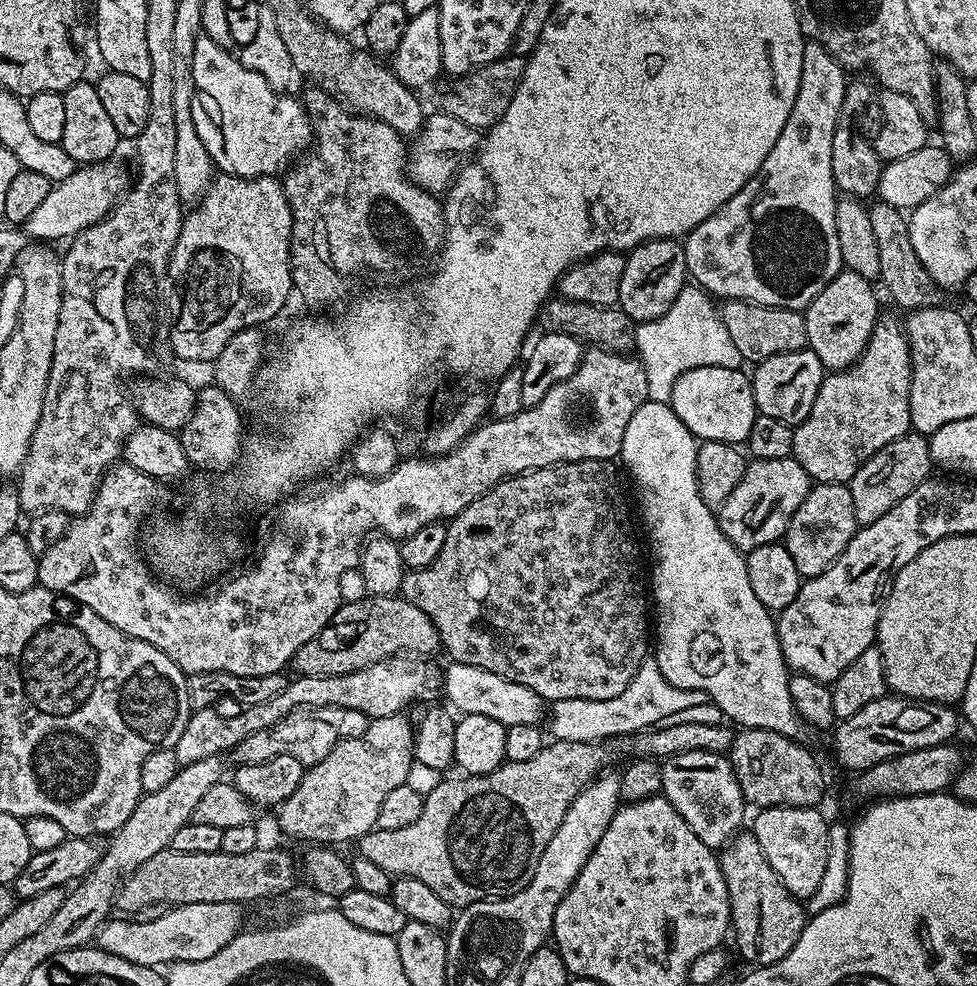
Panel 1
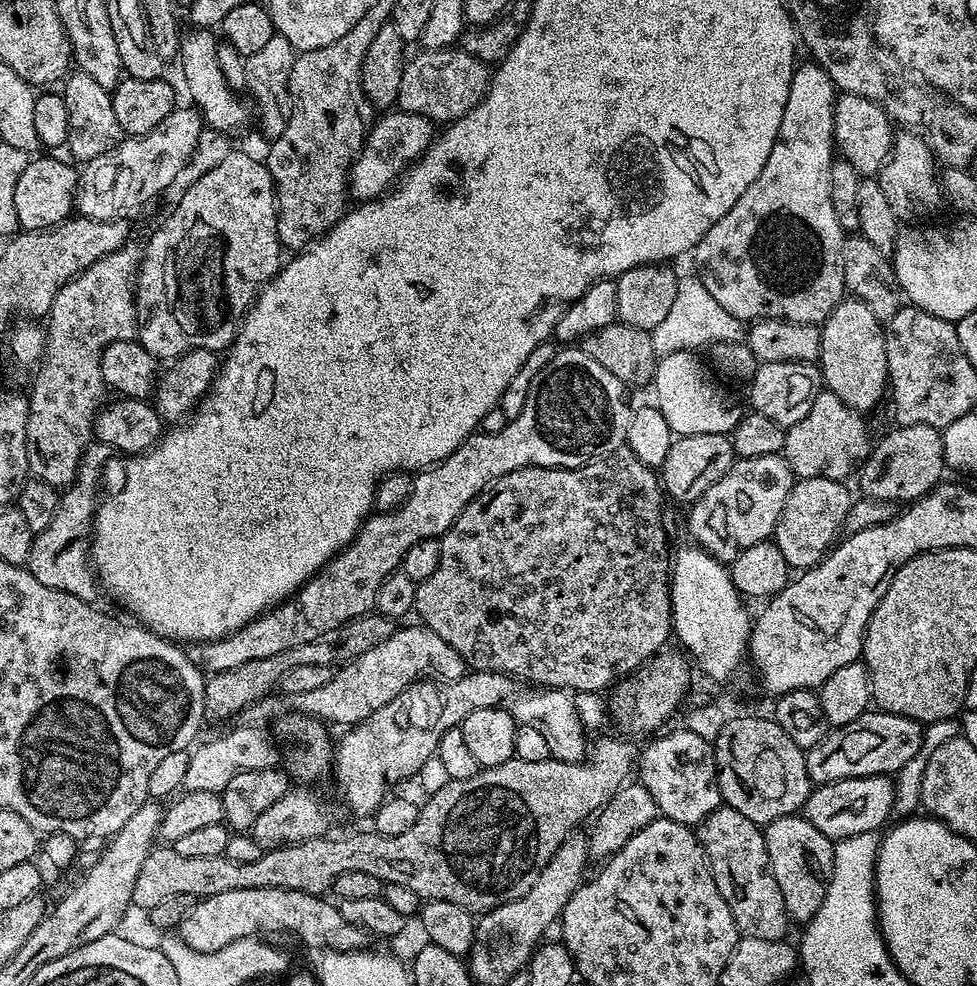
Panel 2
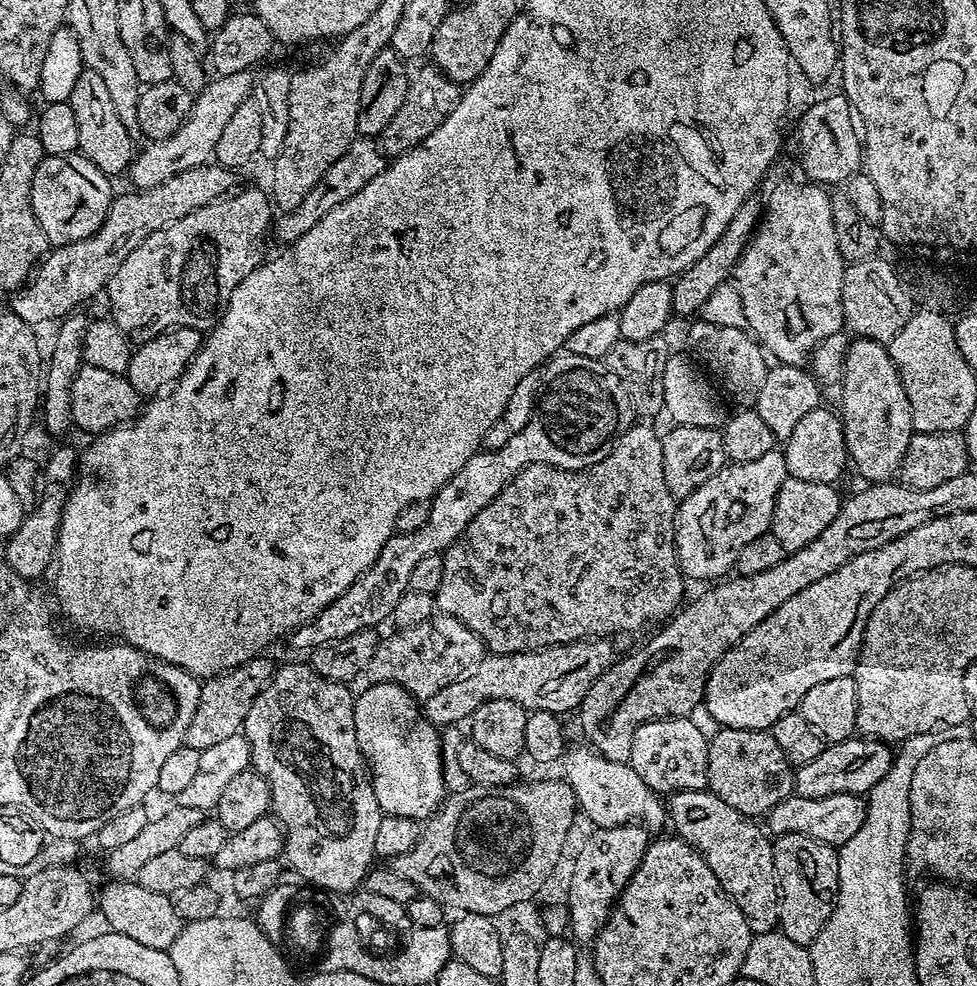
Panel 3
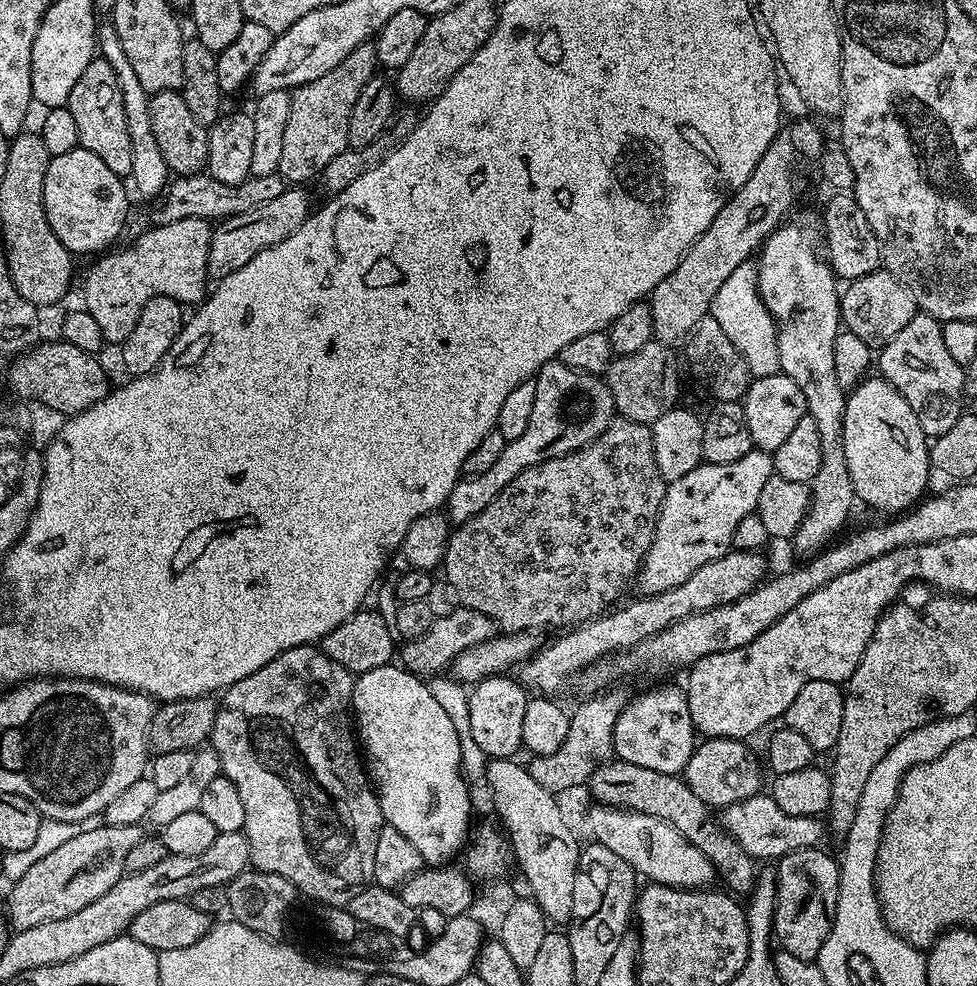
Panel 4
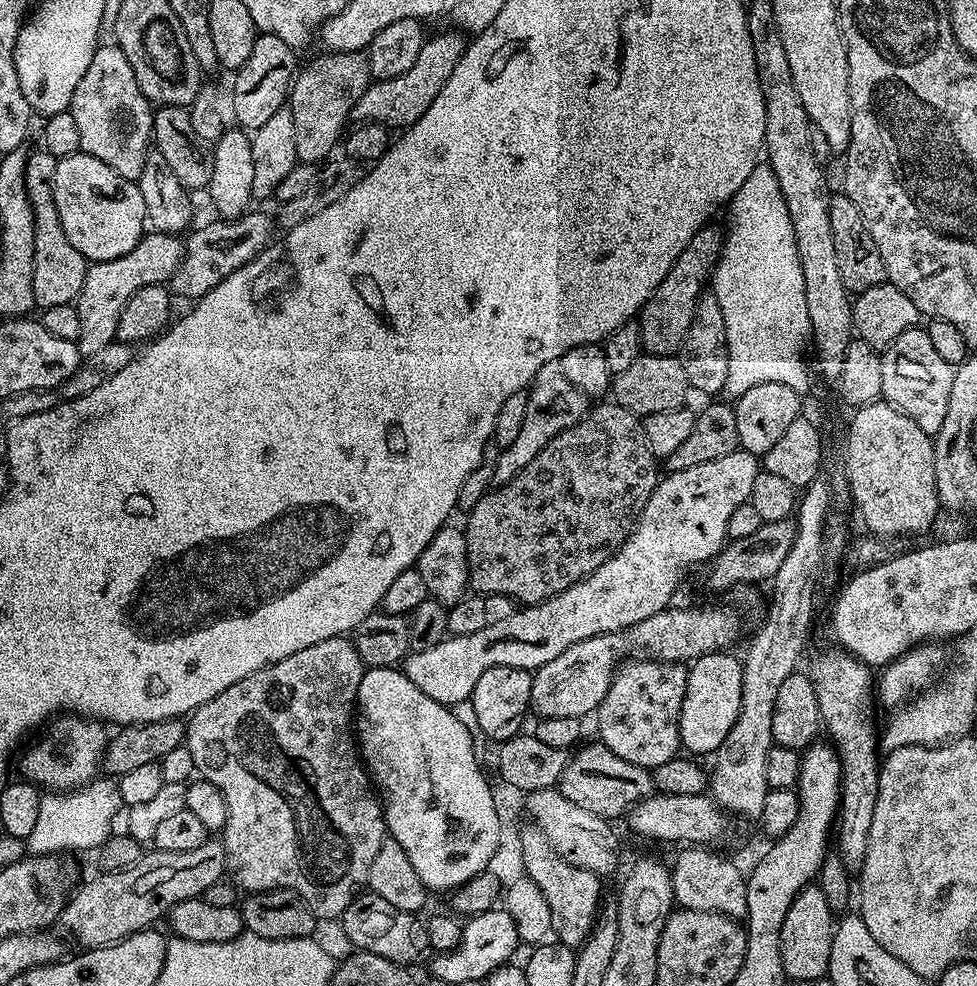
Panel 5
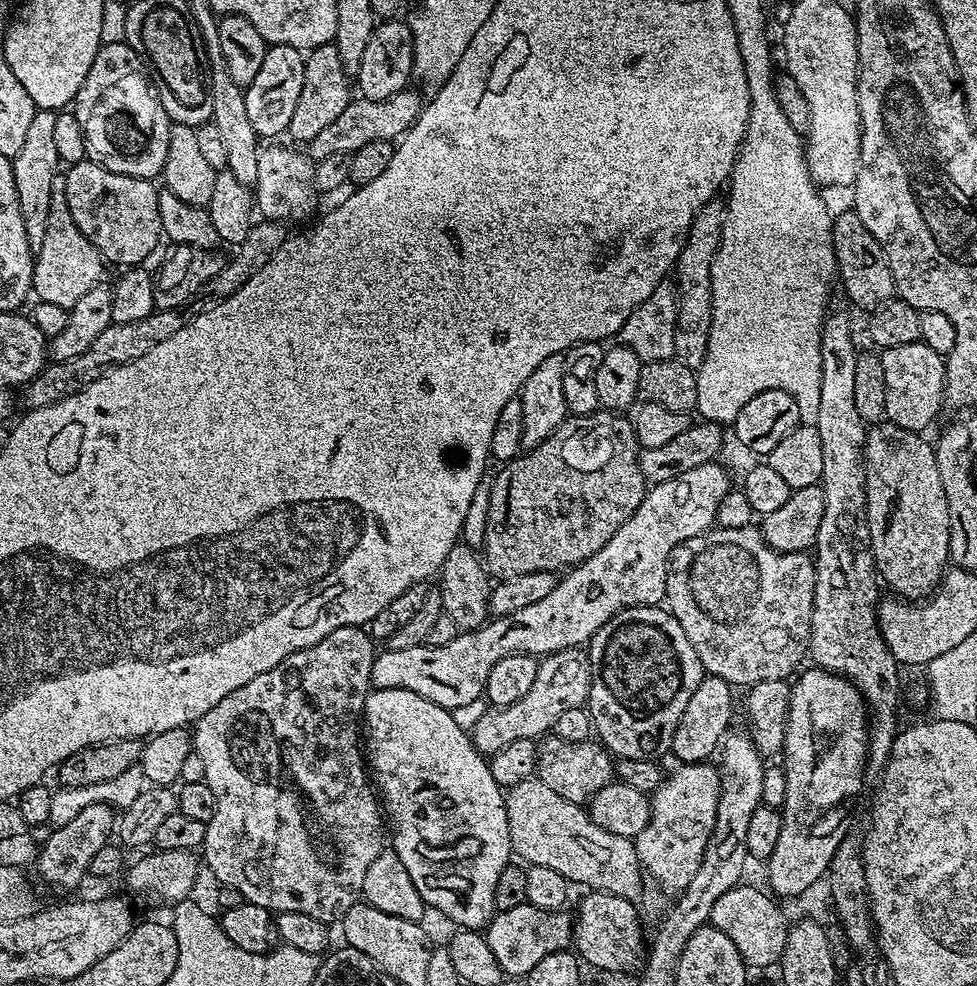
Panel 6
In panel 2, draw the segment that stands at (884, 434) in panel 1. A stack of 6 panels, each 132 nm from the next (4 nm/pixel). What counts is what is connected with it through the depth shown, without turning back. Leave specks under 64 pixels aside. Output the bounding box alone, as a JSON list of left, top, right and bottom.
[784,390,870,482]

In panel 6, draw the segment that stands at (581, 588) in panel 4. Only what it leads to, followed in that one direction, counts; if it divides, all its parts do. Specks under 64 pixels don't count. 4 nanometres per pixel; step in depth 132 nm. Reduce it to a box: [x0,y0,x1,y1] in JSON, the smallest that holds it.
[482,410,646,580]

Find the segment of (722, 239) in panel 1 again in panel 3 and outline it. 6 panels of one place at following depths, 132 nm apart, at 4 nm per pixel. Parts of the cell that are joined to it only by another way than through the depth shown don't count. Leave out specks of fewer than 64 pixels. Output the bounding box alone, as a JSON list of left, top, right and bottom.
[736,178,846,365]

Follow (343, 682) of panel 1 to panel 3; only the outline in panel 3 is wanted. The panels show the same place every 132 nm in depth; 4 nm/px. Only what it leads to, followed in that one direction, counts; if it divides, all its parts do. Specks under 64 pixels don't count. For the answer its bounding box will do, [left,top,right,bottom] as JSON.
[366,614,486,698]

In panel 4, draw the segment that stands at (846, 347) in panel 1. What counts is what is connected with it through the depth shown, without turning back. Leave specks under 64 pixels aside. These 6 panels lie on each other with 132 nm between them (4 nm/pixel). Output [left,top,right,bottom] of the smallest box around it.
[844,378,930,514]

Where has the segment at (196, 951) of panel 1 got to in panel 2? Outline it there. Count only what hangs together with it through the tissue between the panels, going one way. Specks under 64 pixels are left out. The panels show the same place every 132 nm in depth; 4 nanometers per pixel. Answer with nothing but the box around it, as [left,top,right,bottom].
[178,888,366,952]

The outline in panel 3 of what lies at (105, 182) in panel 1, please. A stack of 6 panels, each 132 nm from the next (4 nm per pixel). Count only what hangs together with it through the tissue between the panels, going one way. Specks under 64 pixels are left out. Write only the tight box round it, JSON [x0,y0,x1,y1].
[128,70,254,189]

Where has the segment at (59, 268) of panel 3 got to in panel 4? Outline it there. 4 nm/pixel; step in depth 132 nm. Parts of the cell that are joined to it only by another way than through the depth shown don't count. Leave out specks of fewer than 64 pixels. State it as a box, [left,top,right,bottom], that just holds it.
[152,172,286,225]

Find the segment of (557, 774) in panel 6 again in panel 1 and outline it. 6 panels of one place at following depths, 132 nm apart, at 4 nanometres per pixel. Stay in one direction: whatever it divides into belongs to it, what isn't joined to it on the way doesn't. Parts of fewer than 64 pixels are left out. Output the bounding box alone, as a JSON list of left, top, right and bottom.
[719,830,806,966]

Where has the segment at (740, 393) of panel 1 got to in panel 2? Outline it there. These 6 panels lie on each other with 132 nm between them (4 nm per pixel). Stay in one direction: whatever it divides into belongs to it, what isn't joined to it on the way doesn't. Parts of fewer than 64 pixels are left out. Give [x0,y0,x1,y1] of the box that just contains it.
[655,350,742,436]

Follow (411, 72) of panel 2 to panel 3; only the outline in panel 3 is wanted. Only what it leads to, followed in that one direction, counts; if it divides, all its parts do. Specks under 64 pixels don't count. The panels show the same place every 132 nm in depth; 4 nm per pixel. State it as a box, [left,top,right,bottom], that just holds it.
[378,66,461,158]

